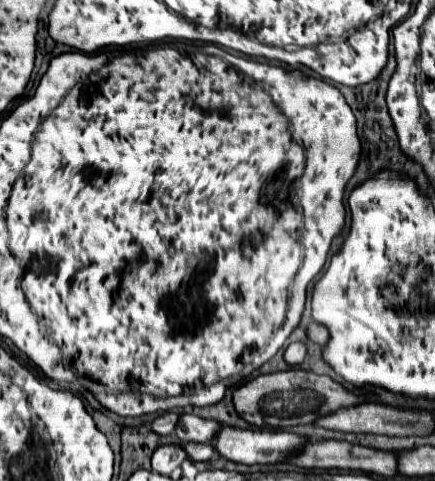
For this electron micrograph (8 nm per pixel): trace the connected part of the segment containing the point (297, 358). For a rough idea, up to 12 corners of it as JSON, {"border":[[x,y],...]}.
{"border":[[305,341],[291,343],[285,361],[291,365],[303,363],[307,357]]}

